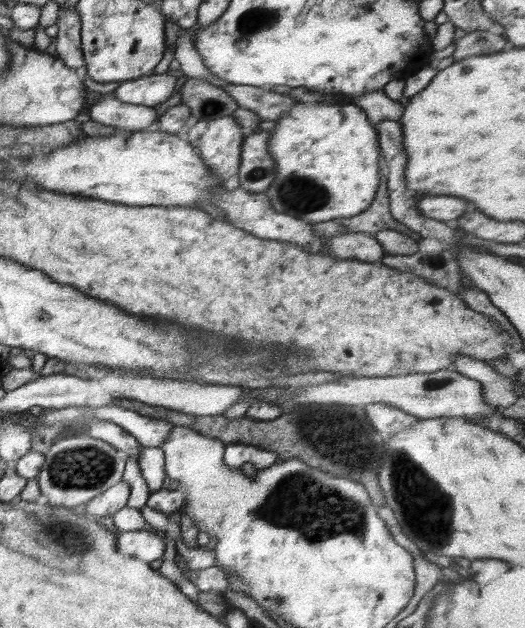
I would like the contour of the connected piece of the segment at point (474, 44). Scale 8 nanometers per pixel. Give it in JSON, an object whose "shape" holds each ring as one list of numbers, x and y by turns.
{"shape":[[471,31,464,37,457,39,453,59,461,61,471,55,489,55,505,49,505,43,509,43,506,37,491,35,489,31]]}

